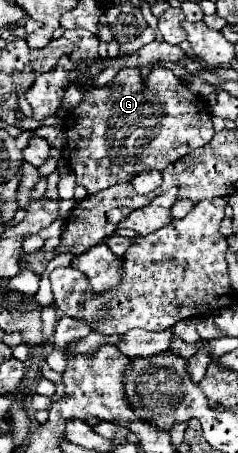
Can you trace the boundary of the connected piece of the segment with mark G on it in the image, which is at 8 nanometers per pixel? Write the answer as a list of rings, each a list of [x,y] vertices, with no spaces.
[[[137,67],[124,68],[107,86],[85,92],[77,108],[69,112],[65,132],[67,144],[63,146],[63,156],[77,176],[77,184],[85,186],[89,192],[101,192],[113,184],[131,182],[141,172],[163,172],[169,164],[177,162],[191,150],[211,142],[215,134],[209,108],[205,108],[203,100],[199,100],[171,70],[155,68],[143,76]]]

